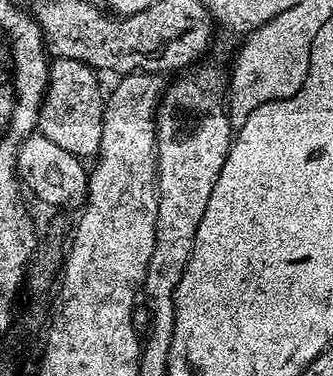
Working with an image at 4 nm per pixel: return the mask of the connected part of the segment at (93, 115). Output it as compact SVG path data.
M52 57L47 68L47 90L39 109L38 133L49 136L53 144L61 144L65 152L76 154L80 160L94 159L101 144L105 90L99 87L99 78L81 60Z

